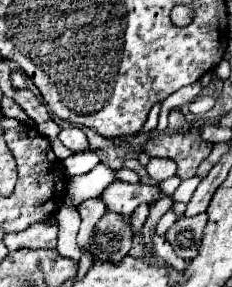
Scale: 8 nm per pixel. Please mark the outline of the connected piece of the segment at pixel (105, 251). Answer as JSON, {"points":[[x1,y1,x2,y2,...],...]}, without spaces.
{"points":[[106,212,94,226,94,262,120,262,132,248,130,216]]}

